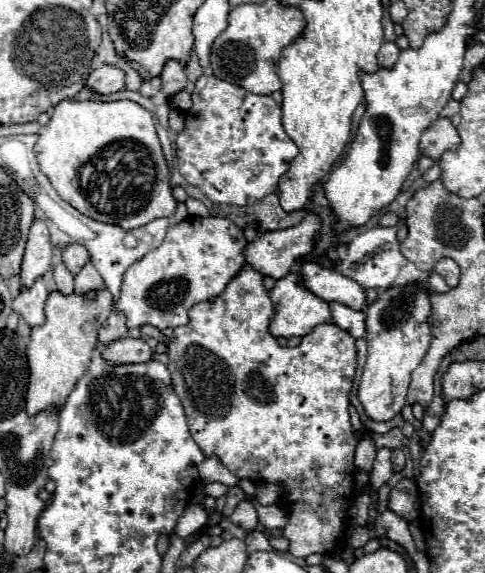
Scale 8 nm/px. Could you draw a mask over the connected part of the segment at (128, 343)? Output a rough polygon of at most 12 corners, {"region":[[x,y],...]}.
{"region":[[120,338],[102,348],[110,364],[152,360],[144,338]]}

